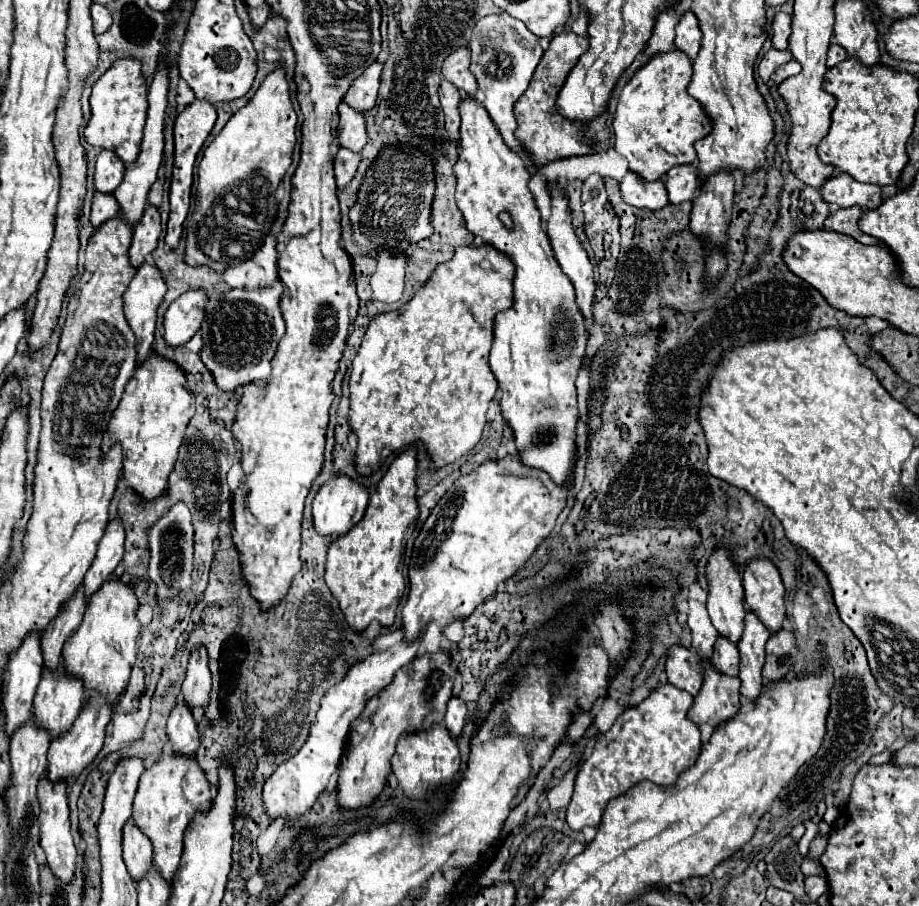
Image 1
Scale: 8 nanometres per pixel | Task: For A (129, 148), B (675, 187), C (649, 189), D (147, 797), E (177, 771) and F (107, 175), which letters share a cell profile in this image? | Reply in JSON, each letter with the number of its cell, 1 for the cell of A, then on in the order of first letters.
{"A":1,"B":2,"C":3,"D":4,"E":4,"F":5}

